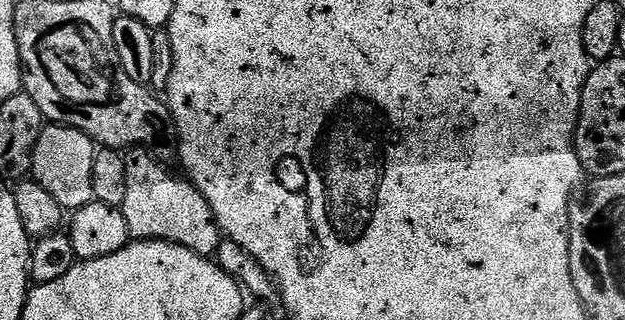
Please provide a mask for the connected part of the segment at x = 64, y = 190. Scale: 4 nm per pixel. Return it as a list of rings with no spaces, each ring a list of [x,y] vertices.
[[[49,123],[34,146],[31,175],[66,210],[93,203],[92,172],[98,148],[92,139],[64,124]]]

